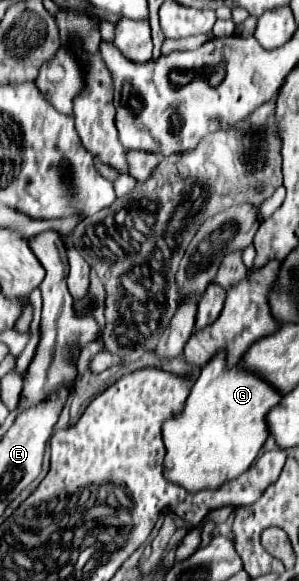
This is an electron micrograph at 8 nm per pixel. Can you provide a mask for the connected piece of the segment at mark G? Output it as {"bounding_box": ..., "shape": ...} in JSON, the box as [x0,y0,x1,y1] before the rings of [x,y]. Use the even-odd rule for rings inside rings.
{"bounding_box":[161,350,283,492],"shape":[[[221,350],[217,356],[213,356],[213,360],[211,360],[209,364],[205,364],[205,366],[201,368],[201,374],[199,374],[197,382],[193,384],[193,390],[191,390],[191,394],[189,394],[189,398],[187,398],[183,410],[181,410],[177,416],[165,420],[165,424],[163,424],[161,434],[163,434],[165,448],[167,448],[167,456],[165,456],[165,478],[167,478],[169,482],[177,484],[177,486],[183,486],[187,492],[199,492],[199,490],[215,490],[215,488],[219,488],[225,480],[233,480],[233,478],[241,476],[241,474],[253,464],[253,460],[257,458],[261,446],[265,444],[265,440],[267,440],[267,436],[269,436],[269,428],[267,428],[267,420],[265,420],[265,416],[269,414],[271,408],[275,408],[275,406],[281,402],[281,398],[283,398],[281,392],[279,392],[277,388],[273,388],[267,380],[257,378],[255,372],[249,372],[249,370],[245,370],[245,368],[241,368],[241,366],[233,366],[233,368],[229,368],[229,366],[227,366],[227,352]]]}

